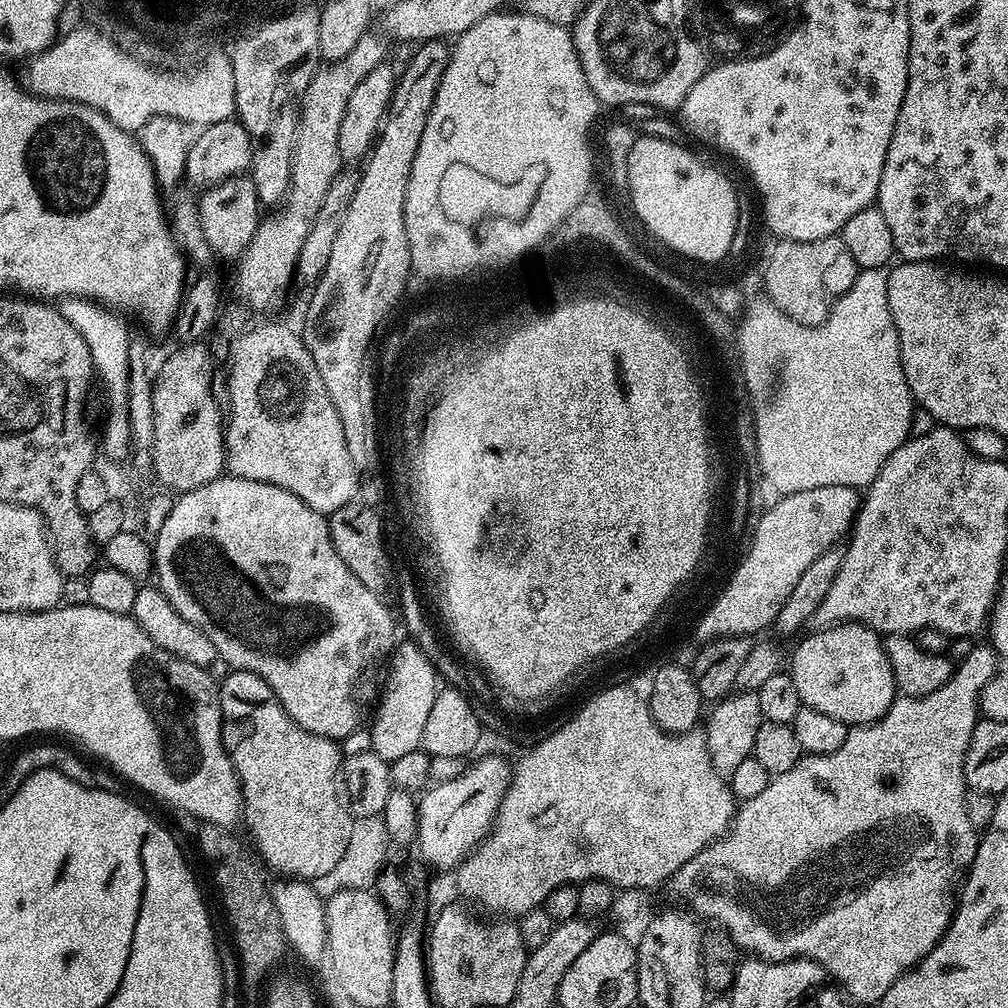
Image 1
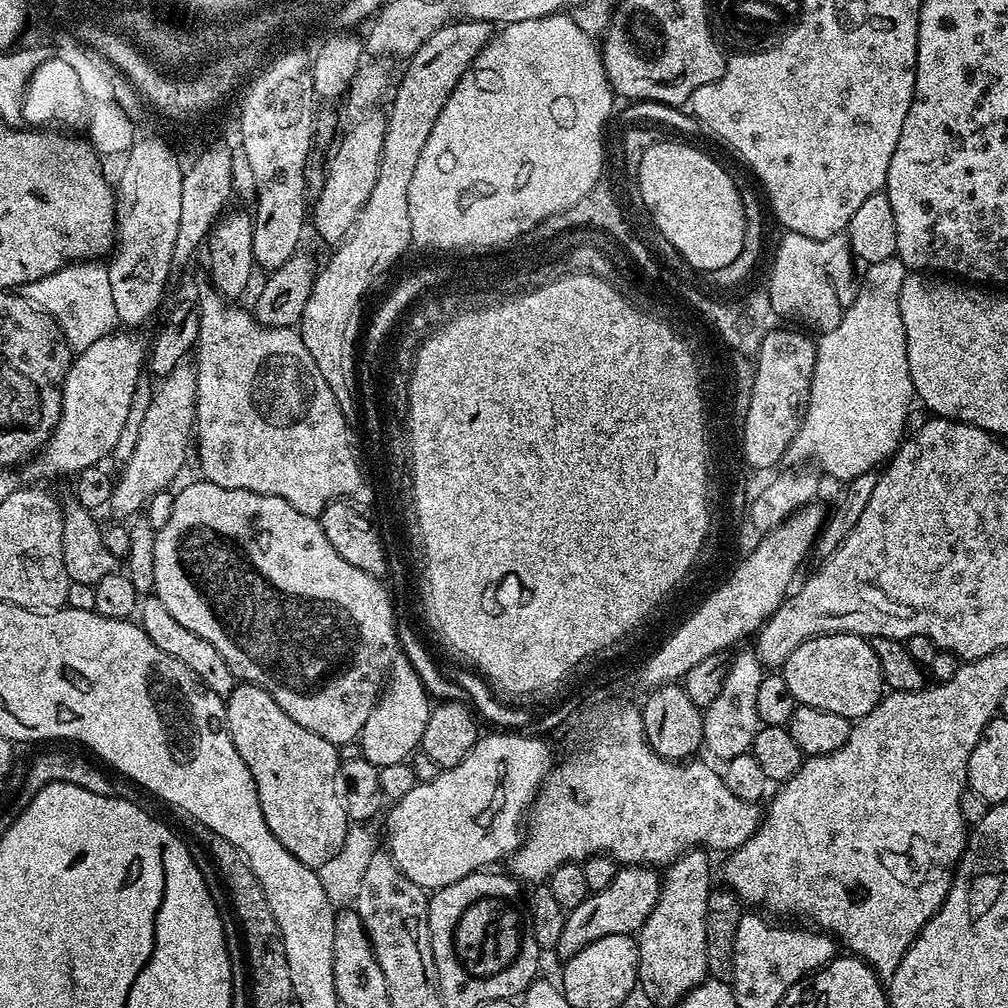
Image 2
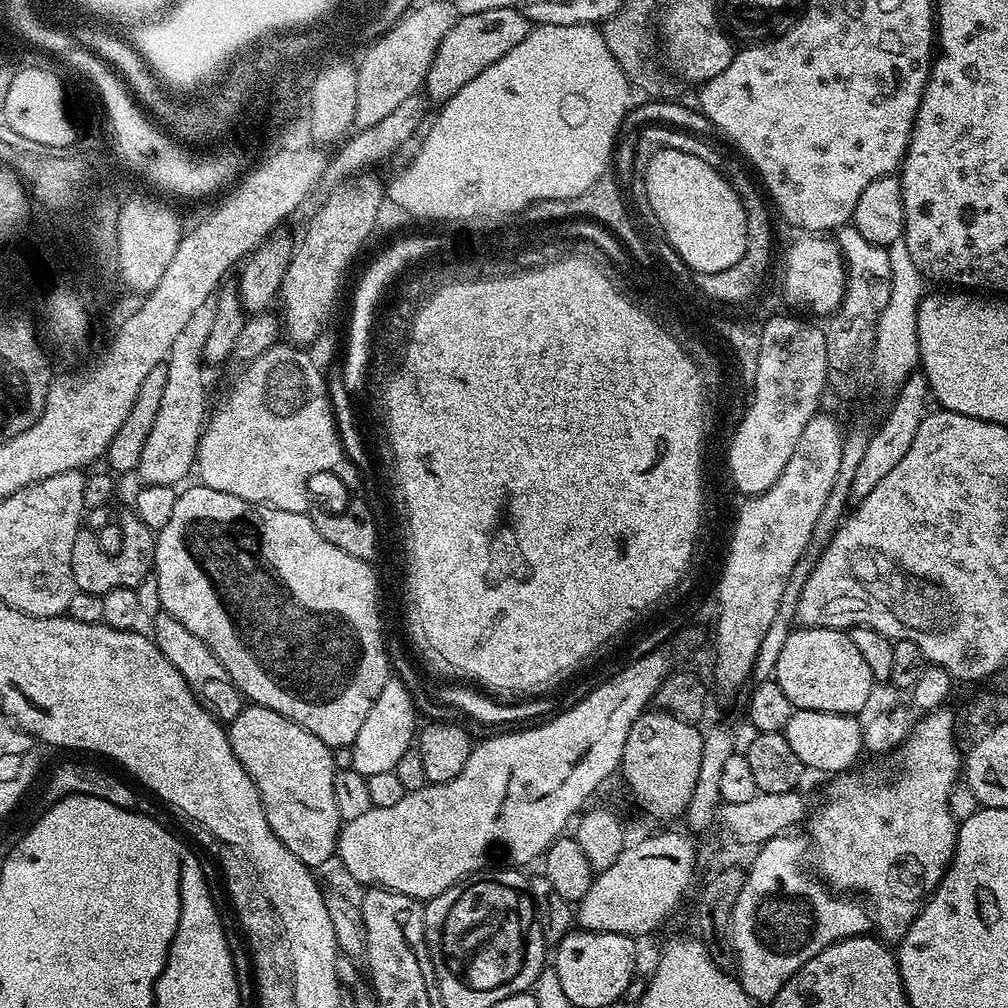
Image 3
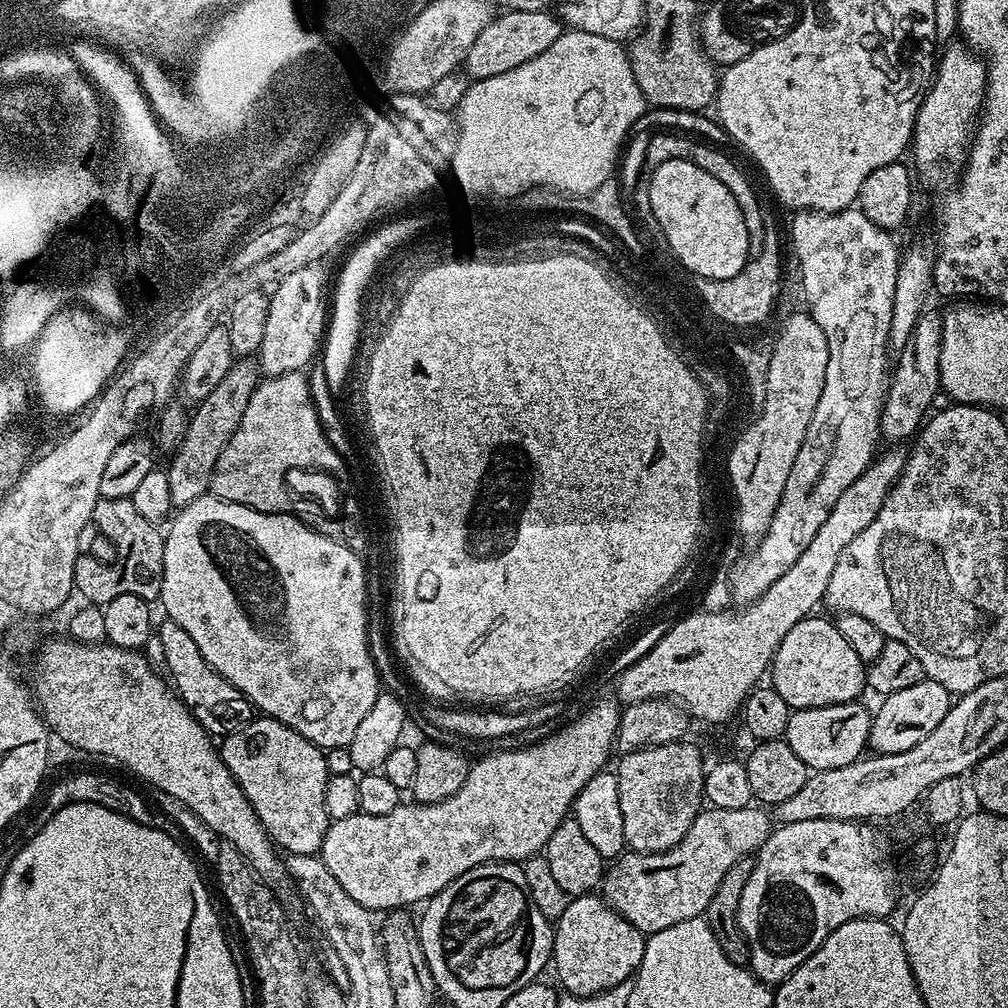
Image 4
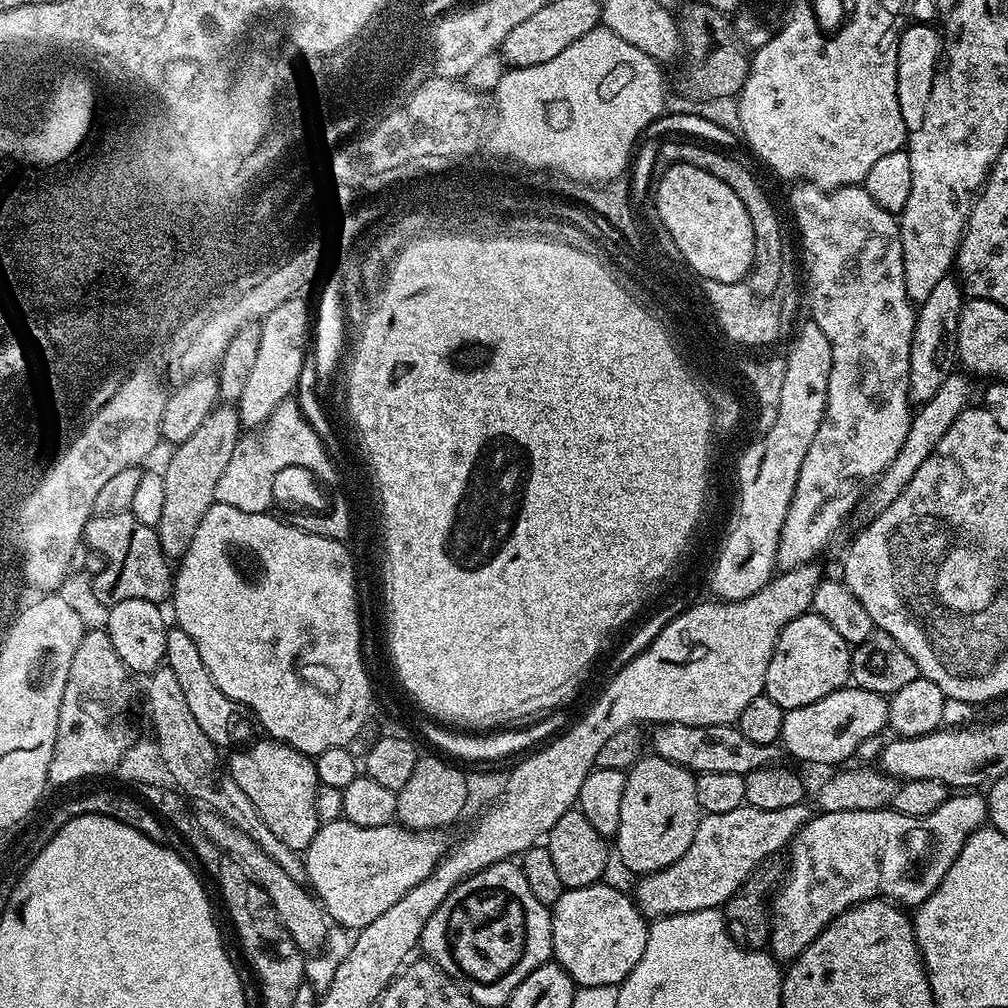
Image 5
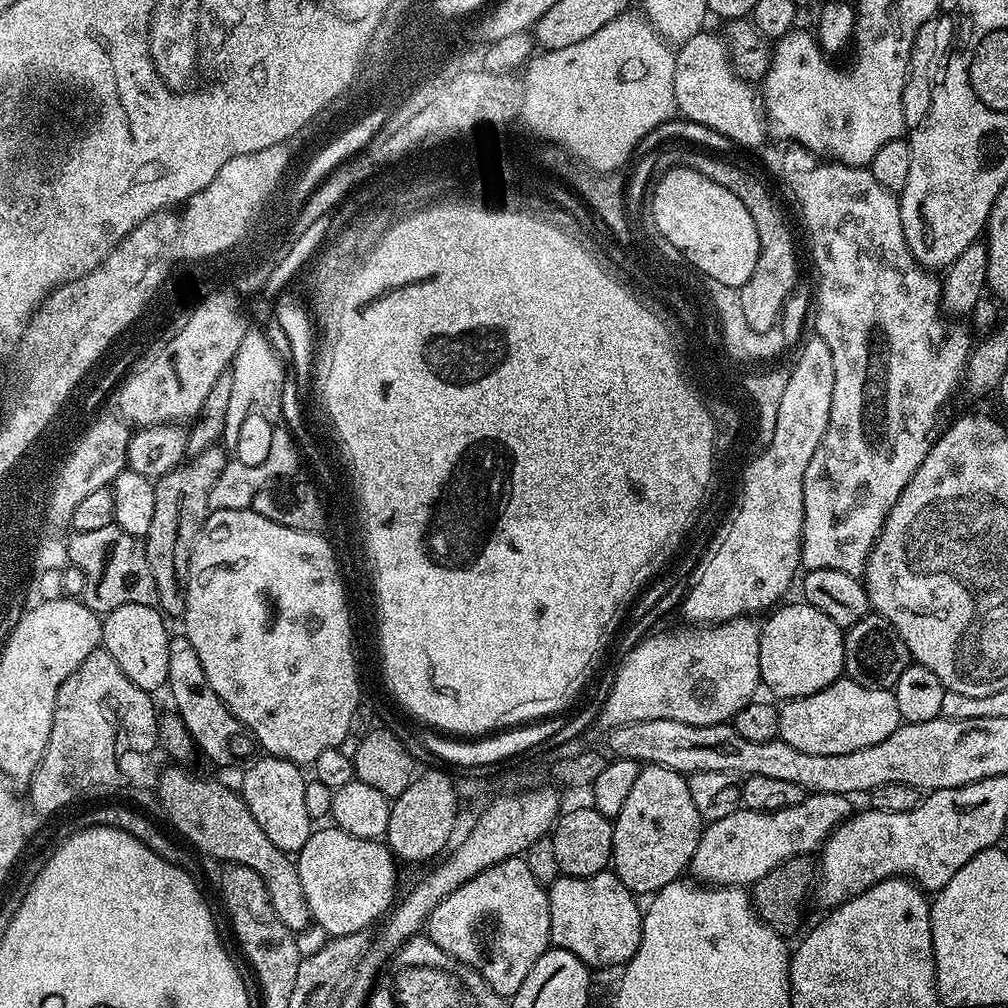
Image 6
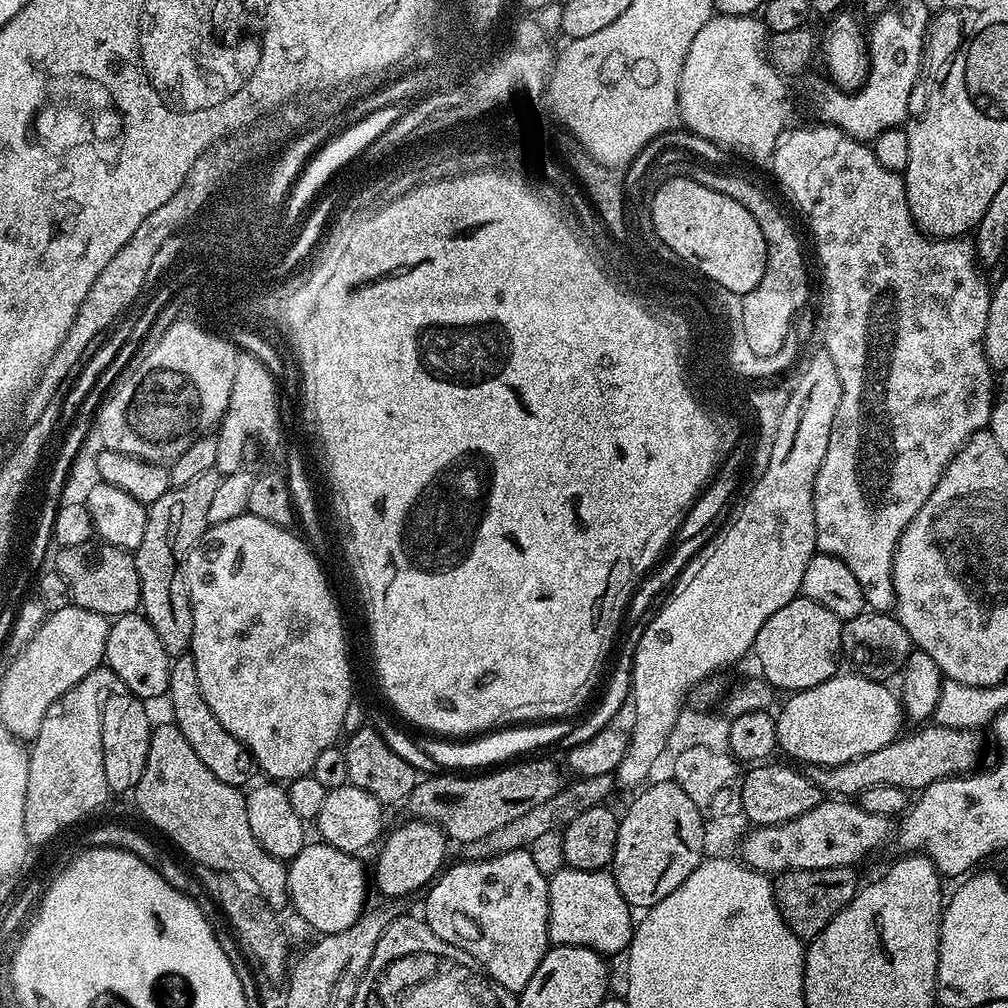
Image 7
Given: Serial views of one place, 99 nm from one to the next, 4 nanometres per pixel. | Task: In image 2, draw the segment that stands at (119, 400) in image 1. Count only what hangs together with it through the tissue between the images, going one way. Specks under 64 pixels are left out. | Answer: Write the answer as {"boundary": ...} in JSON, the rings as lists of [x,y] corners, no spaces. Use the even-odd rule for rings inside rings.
{"boundary":[[[73,262],[38,282],[23,284],[18,294],[46,314],[56,317],[62,334],[73,350],[98,342],[103,336],[117,331],[118,321],[114,308],[113,291],[107,277],[107,267],[100,262]]]}

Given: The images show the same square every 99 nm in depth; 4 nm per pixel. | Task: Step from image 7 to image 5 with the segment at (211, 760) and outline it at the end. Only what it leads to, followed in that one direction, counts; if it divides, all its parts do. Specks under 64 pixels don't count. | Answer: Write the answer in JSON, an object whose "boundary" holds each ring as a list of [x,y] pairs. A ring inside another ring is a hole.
{"boundary":[[[178,626],[169,627],[164,658],[170,670],[174,670],[174,675],[178,678],[179,687],[187,699],[187,705],[190,706],[195,721],[217,749],[236,750],[247,745],[253,739],[253,717],[247,708],[226,698],[226,694],[222,694],[222,690],[218,690],[218,686],[214,686],[214,678],[210,678],[210,674],[206,670],[206,662],[202,662],[202,654],[198,654],[198,646],[194,646],[194,638],[190,638],[190,634],[186,634],[186,630],[182,630]]]}

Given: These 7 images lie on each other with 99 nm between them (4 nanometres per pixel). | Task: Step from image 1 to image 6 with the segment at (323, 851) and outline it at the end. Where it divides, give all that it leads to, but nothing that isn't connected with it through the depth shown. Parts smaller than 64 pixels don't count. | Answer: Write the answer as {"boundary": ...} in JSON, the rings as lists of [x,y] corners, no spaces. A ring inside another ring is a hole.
{"boundary":[[[264,754],[253,759],[244,770],[244,781],[238,784],[238,791],[250,814],[254,814],[254,822],[262,826],[266,838],[270,838],[270,842],[278,846],[278,850],[299,854],[314,831],[314,821],[310,814],[306,814],[308,780],[300,773],[303,772],[301,765]]]}

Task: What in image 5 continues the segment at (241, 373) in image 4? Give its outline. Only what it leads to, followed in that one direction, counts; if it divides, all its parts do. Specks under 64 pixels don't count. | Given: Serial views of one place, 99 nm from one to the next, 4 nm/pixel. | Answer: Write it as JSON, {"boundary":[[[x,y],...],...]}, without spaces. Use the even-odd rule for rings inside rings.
{"boundary":[[[224,402],[213,408],[202,421],[202,426],[186,438],[186,442],[175,445],[171,449],[172,457],[168,465],[162,468],[166,482],[166,491],[162,505],[162,518],[156,523],[156,533],[164,555],[169,561],[179,561],[184,551],[190,546],[190,538],[194,538],[194,530],[198,530],[198,522],[202,522],[202,514],[216,500],[218,478],[222,478],[222,470],[230,462],[230,454],[238,446],[242,438],[239,407]]]}

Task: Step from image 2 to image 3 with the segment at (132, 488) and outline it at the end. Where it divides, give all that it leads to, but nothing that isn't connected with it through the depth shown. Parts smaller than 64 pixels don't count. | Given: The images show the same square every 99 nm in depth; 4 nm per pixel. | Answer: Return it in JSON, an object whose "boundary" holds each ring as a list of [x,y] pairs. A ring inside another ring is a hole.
{"boundary":[[[212,302],[198,306],[198,310],[190,314],[190,322],[186,322],[178,338],[174,338],[174,346],[170,346],[166,361],[166,390],[162,393],[158,414],[142,445],[142,458],[138,458],[135,470],[141,485],[176,486],[179,480],[187,478],[188,472],[190,476],[193,471],[200,435],[204,433],[206,413],[210,408],[208,396],[204,393],[204,347],[210,326],[214,326],[215,309],[216,305]]]}

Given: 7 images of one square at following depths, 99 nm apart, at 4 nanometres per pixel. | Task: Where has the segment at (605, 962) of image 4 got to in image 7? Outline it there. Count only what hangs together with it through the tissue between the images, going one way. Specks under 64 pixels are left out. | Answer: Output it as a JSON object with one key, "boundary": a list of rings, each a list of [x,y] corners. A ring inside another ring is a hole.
{"boundary":[[[564,867],[561,872],[556,872],[548,881],[548,938],[553,945],[569,944],[579,948],[589,948],[595,952],[612,958],[615,952],[623,953],[632,943],[634,931],[633,909],[629,907],[626,898],[618,888],[618,882],[611,871],[578,870],[577,868]]]}

